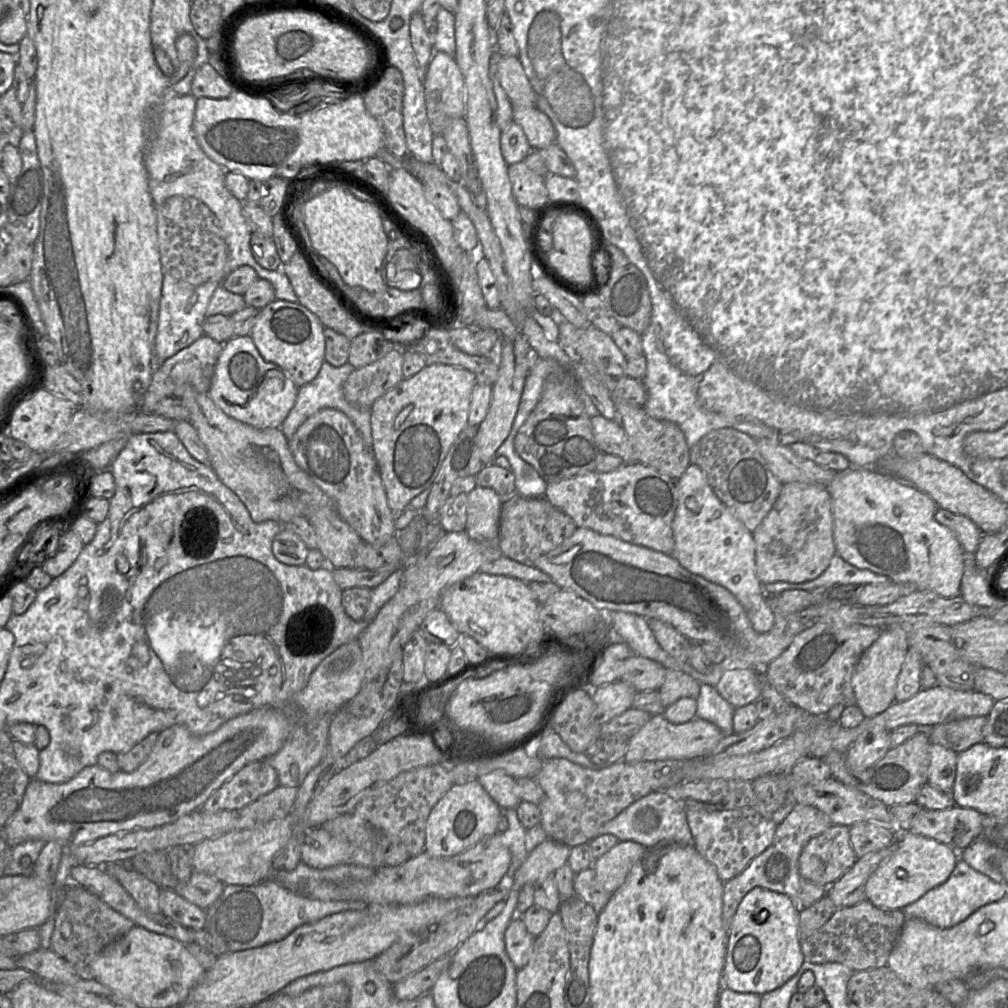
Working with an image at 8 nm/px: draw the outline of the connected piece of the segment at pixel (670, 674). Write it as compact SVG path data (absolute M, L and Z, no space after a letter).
M666 669L665 680L658 689L665 707L683 697L697 700L700 693L700 683L688 674L678 669Z

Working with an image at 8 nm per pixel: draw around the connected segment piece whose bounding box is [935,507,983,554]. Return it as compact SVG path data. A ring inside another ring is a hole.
M938 507L935 519L955 534L965 553L977 551L983 533L969 518Z

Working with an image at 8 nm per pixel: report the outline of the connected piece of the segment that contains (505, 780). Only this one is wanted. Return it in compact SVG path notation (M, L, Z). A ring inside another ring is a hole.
M504 770L492 771L477 780L501 809L515 809L522 801L515 794L516 778Z

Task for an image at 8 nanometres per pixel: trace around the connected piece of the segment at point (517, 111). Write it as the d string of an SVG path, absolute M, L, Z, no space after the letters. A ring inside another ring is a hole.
M513 107L513 121L523 129L532 150L541 150L555 143L554 126L537 107Z

